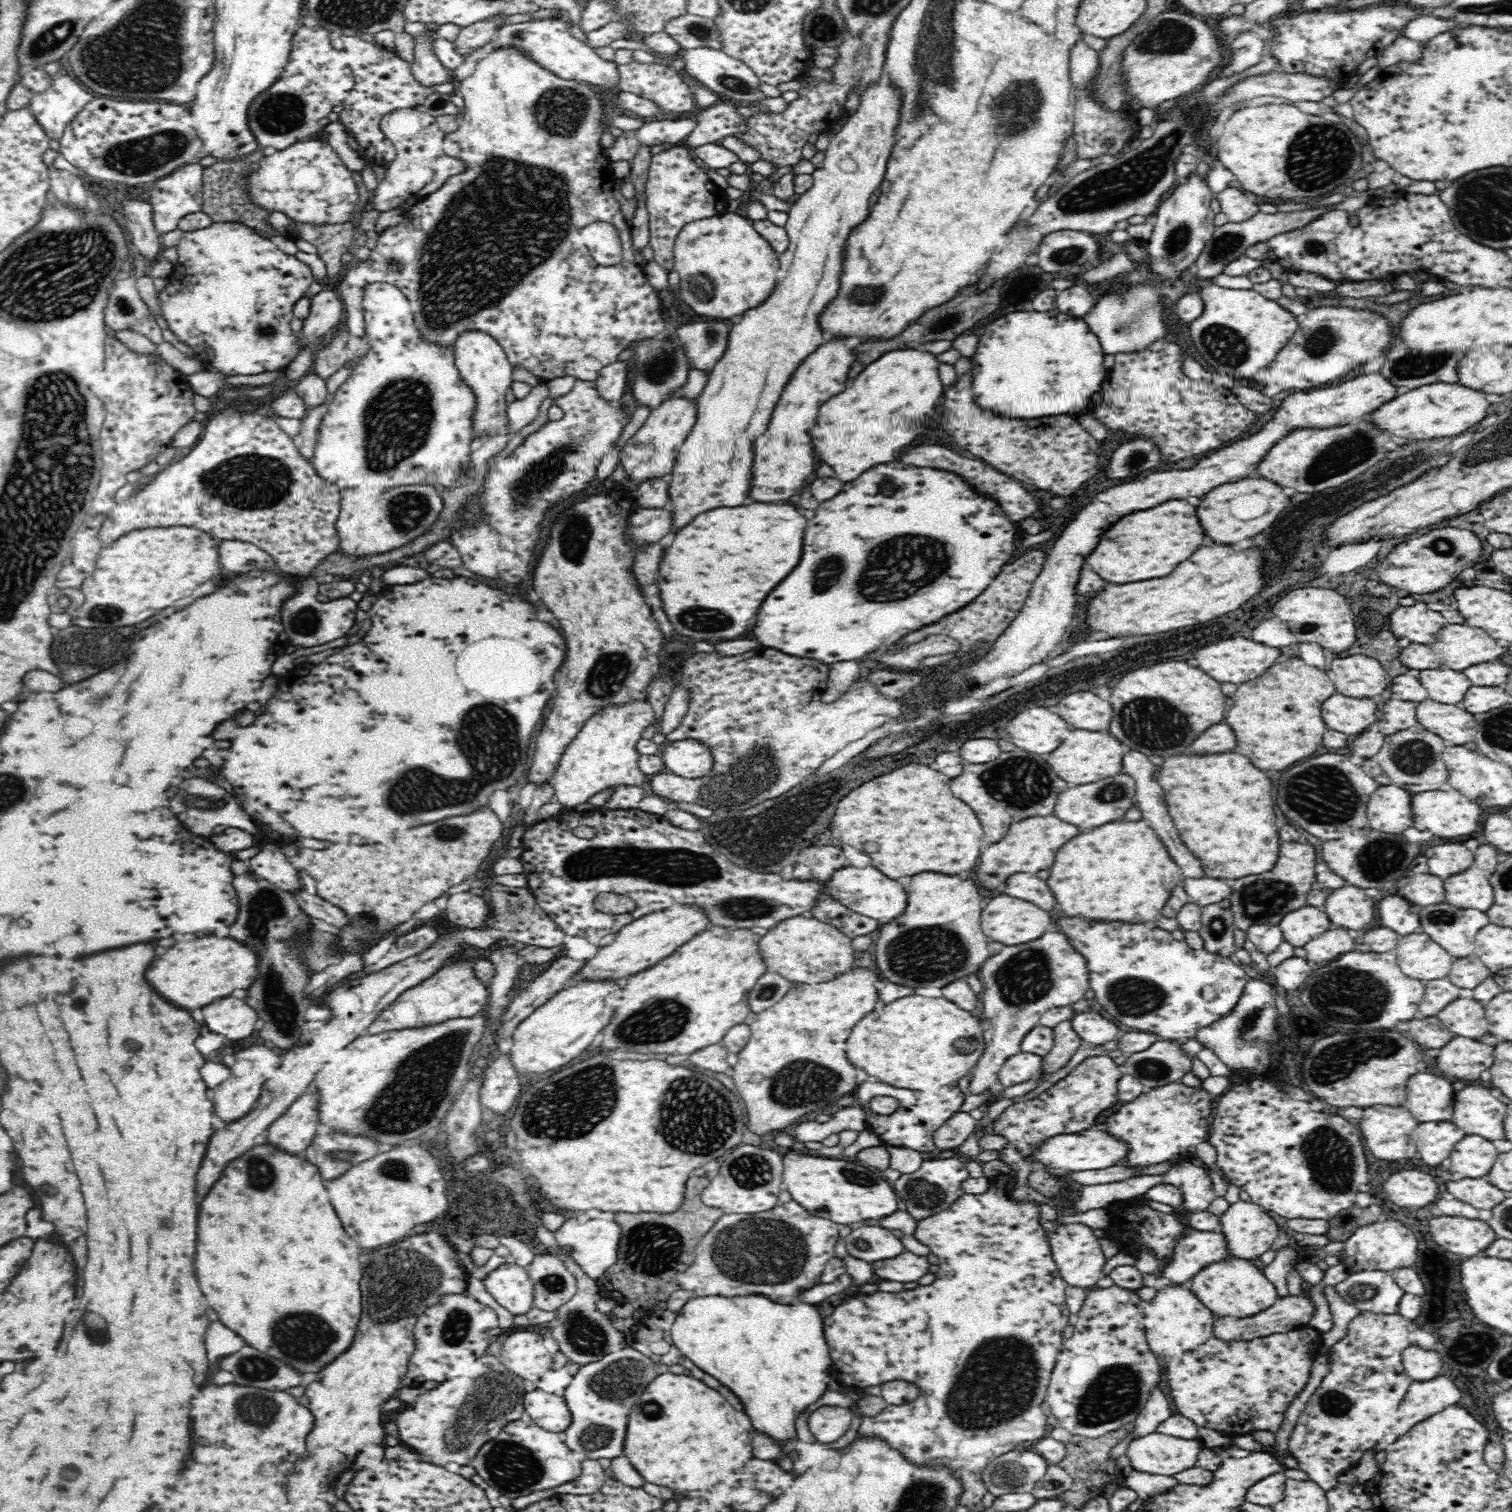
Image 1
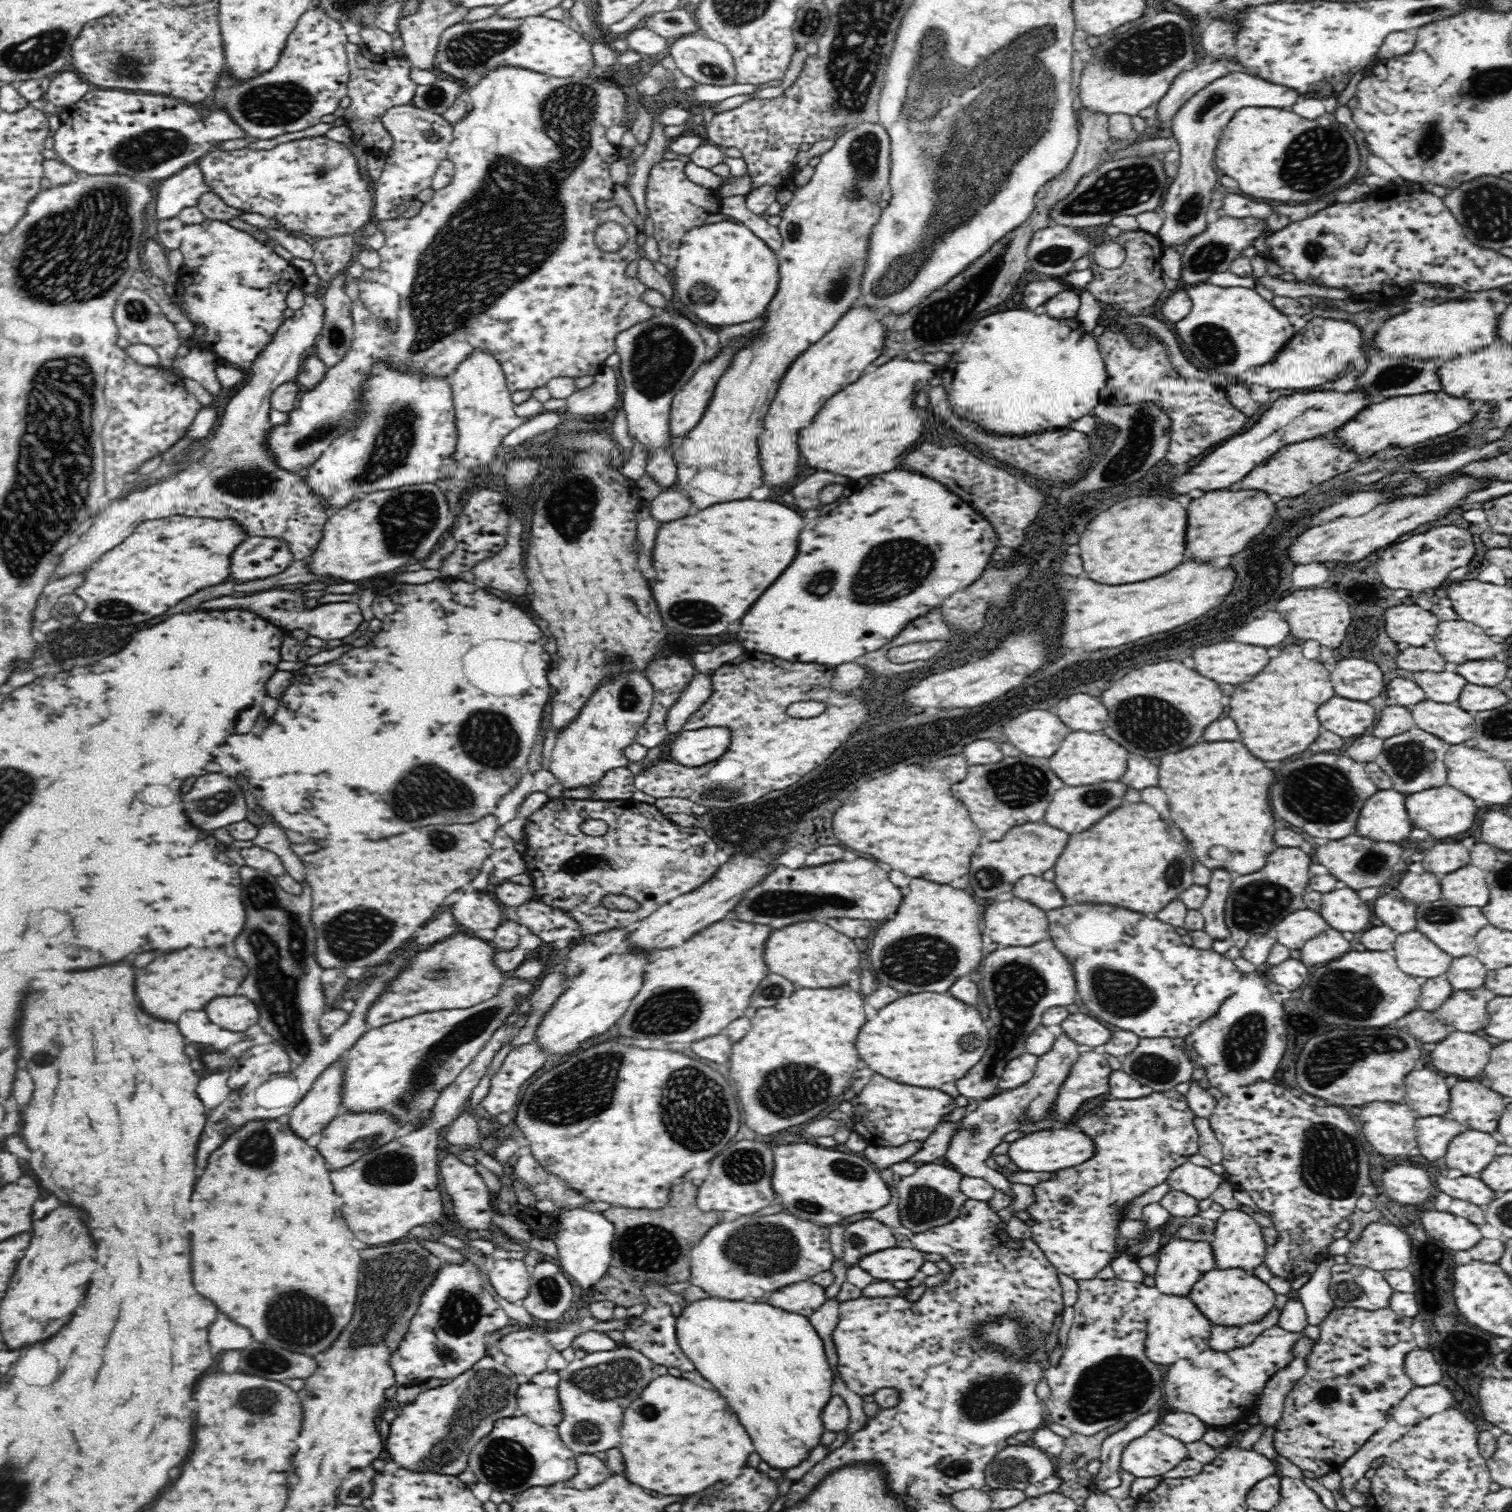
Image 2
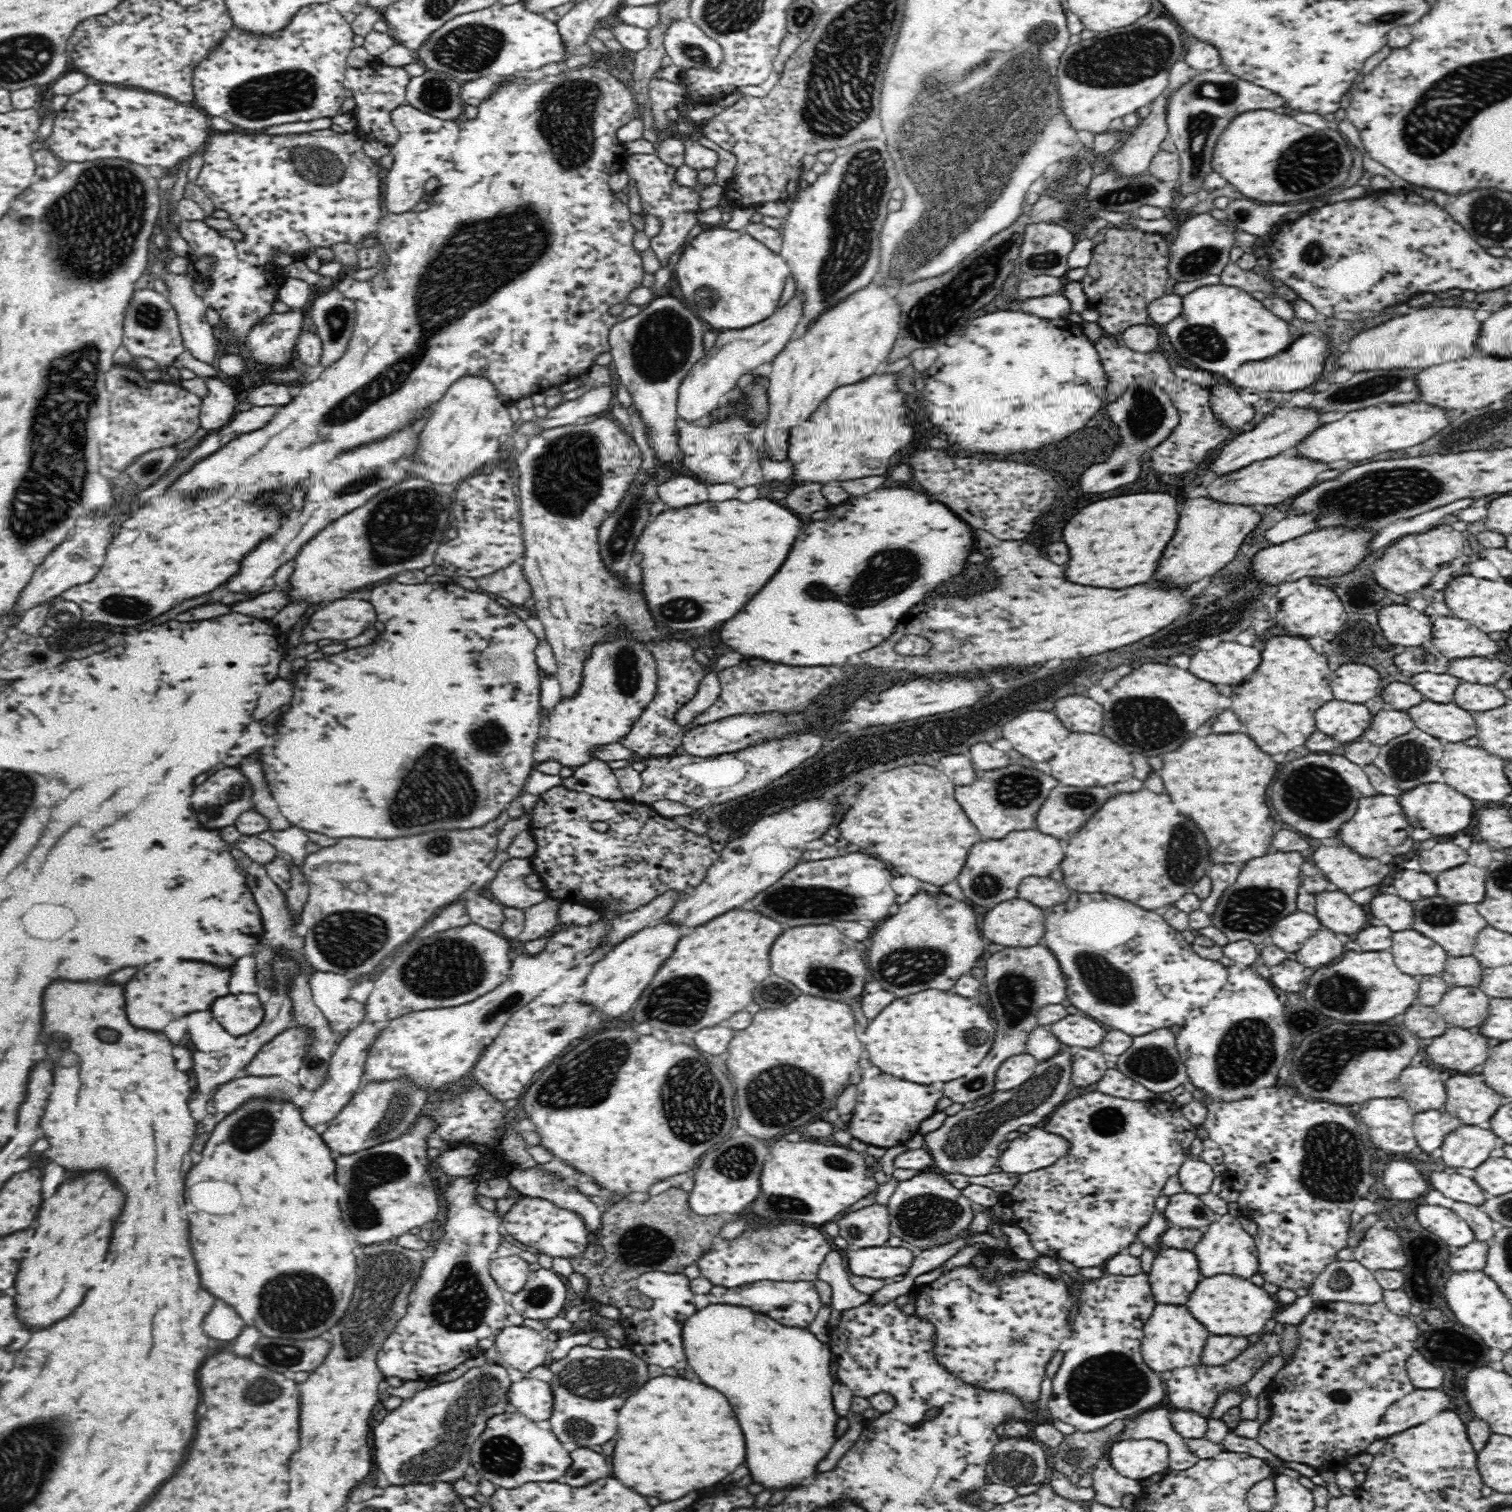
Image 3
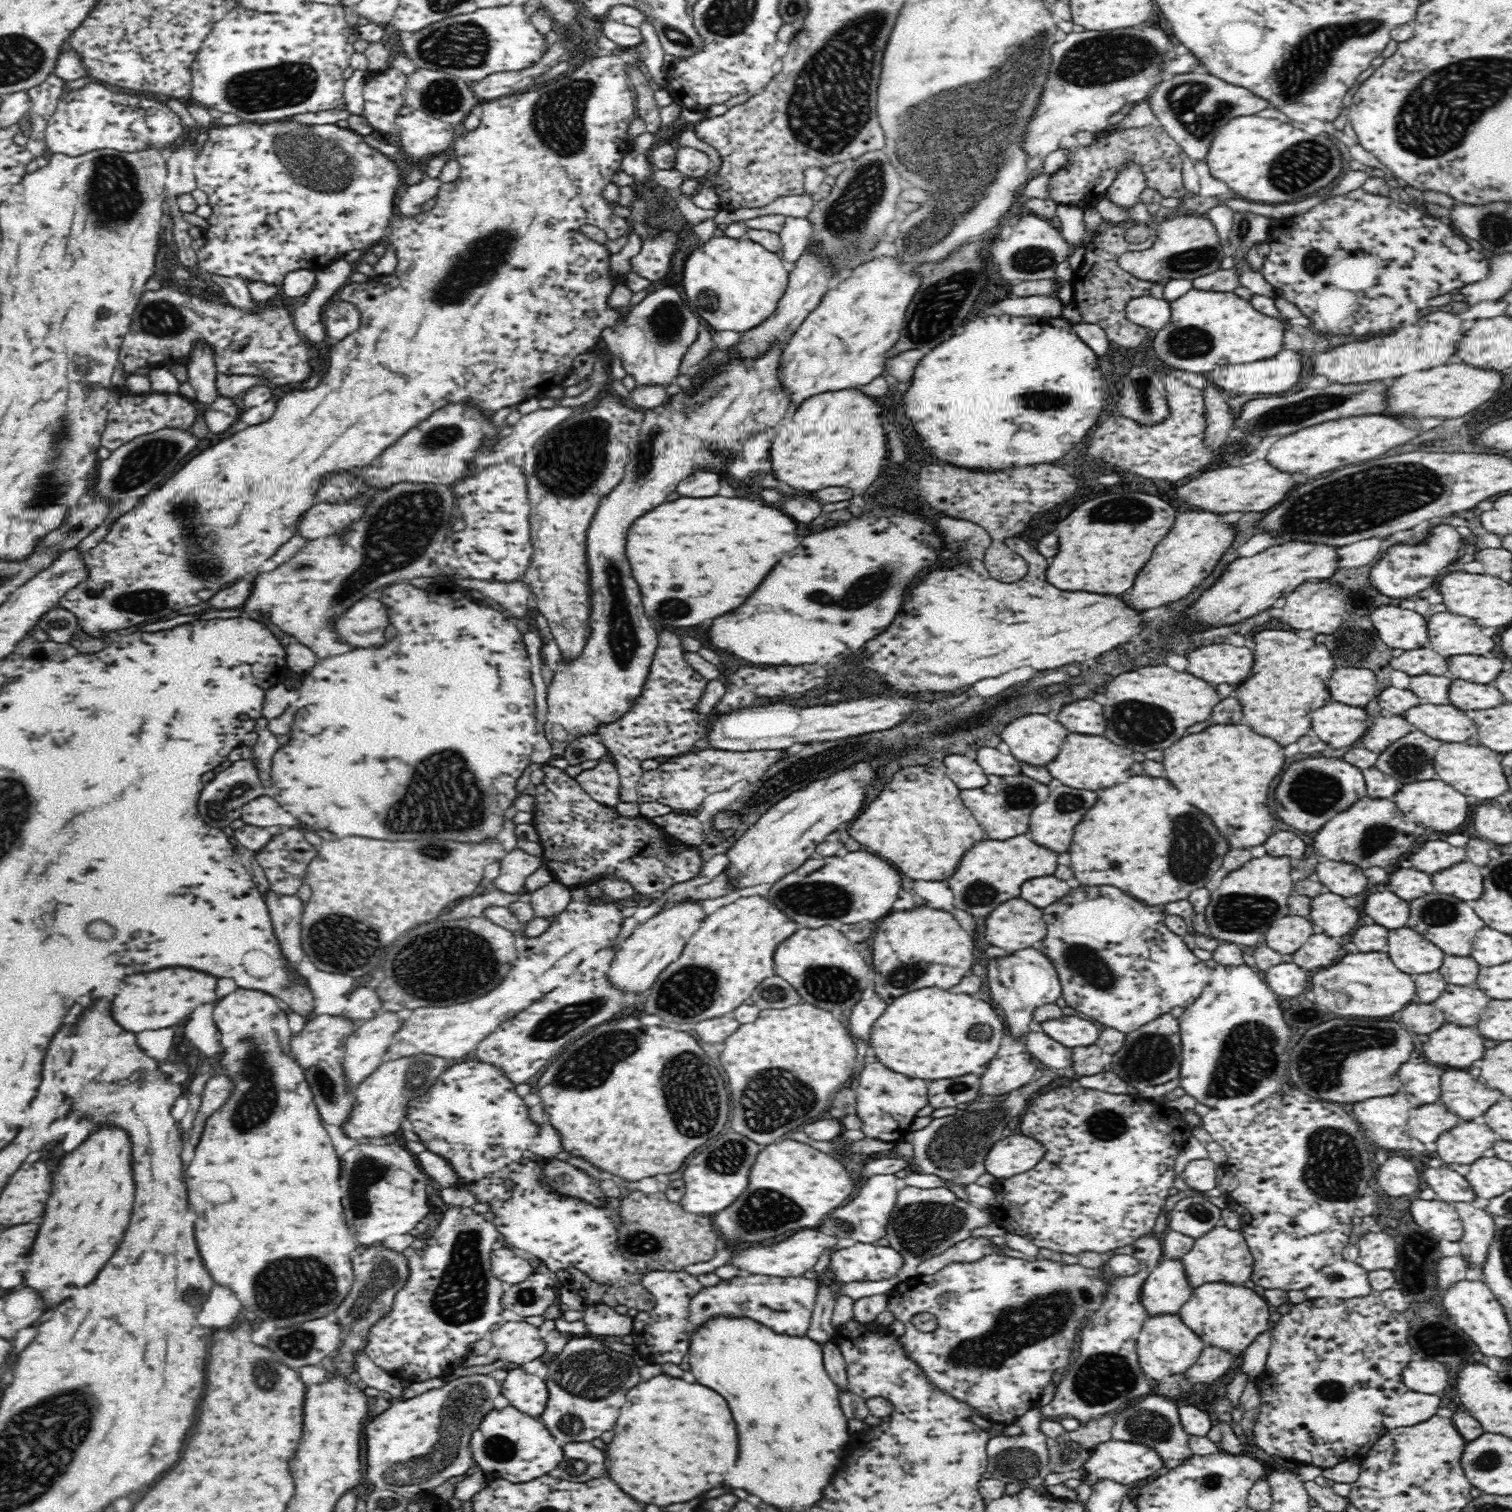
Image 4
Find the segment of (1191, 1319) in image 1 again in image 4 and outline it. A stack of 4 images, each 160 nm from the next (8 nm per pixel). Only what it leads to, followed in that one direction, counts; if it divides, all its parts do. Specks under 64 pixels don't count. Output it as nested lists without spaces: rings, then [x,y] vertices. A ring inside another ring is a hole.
[[[1166,1313],[1151,1316],[1144,1322],[1137,1338],[1140,1369],[1152,1381],[1162,1380],[1167,1376],[1182,1375],[1197,1362],[1204,1347],[1204,1341],[1184,1325],[1180,1315]]]

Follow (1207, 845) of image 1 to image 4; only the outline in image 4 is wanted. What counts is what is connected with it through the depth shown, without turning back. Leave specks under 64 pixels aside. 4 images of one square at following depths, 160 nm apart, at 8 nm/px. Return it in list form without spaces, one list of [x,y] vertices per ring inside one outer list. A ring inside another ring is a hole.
[[[1214,724],[1204,732],[1190,734],[1164,752],[1166,778],[1184,792],[1184,802],[1208,812],[1230,848],[1260,846],[1270,838],[1274,818],[1266,802],[1270,782],[1284,768],[1282,746],[1254,734],[1248,726]]]

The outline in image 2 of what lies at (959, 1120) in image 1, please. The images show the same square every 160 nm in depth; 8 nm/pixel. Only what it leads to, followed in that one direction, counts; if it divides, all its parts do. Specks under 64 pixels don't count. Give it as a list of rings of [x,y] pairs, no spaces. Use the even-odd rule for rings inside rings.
[[[940,1123],[924,1141],[922,1148],[904,1161],[910,1161],[910,1163],[916,1163],[916,1165],[920,1166],[926,1163],[933,1163],[936,1158],[942,1158],[946,1154],[946,1148],[950,1144],[950,1138],[952,1138],[954,1130],[956,1130],[954,1123]]]

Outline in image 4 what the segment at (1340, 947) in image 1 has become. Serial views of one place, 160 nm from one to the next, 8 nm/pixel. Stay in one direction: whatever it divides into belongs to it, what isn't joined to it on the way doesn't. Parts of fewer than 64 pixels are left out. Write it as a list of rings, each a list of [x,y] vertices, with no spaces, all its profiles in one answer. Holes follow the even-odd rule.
[[[1313,934],[1310,938],[1292,955],[1292,960],[1300,968],[1306,970],[1318,970],[1328,968],[1340,952],[1340,944],[1326,936],[1326,934]]]

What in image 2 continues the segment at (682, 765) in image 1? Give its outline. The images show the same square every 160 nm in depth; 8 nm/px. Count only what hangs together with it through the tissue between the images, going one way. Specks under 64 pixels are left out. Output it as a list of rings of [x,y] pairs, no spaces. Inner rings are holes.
[[[710,726],[696,730],[682,730],[674,740],[670,754],[684,767],[698,767],[713,762],[730,750],[731,730],[724,726]]]

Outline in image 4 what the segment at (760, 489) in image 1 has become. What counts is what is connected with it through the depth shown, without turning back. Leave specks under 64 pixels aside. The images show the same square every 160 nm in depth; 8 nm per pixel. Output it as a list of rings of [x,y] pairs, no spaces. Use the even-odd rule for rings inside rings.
[[[876,256],[854,268],[850,277],[836,281],[822,297],[820,304],[810,312],[782,351],[778,378],[792,395],[791,404],[798,406],[802,400],[821,393],[859,389],[886,372],[887,352],[901,338],[900,330],[905,323],[907,308],[922,284],[918,269],[907,266],[910,265],[906,265],[906,261],[898,261],[898,256]]]

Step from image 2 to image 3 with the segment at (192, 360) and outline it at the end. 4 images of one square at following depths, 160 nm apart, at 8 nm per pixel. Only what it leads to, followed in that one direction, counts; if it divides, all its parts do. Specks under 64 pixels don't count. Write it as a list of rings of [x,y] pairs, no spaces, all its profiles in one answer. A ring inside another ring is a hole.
[[[205,379],[208,386],[208,396],[202,399],[201,411],[199,412],[201,427],[208,430],[218,430],[227,425],[235,413],[238,412],[236,407],[236,396],[232,388],[220,379]]]

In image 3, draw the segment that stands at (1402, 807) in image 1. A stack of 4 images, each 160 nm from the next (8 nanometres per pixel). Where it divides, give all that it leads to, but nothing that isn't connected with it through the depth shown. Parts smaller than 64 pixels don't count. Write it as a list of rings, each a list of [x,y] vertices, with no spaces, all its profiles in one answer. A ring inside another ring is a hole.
[[[1376,794],[1358,802],[1354,816],[1338,826],[1336,837],[1340,838],[1340,845],[1346,845],[1362,857],[1380,859],[1384,854],[1406,854],[1412,848],[1412,826],[1408,824],[1408,818],[1397,796]]]

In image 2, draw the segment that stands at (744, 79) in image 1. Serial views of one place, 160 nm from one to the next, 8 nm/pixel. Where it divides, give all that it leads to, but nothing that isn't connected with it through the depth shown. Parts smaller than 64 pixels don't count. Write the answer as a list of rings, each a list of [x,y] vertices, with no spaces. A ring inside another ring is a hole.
[[[703,32],[682,34],[670,42],[670,55],[676,61],[684,76],[690,76],[697,84],[730,86],[736,78],[736,67],[729,50],[721,42],[706,36]]]

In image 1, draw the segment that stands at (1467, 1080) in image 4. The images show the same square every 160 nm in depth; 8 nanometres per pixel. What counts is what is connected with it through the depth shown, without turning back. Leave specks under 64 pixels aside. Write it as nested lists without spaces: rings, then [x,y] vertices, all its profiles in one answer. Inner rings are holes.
[[[1466,1086],[1456,1091],[1450,1121],[1467,1135],[1476,1134],[1486,1140],[1504,1136],[1506,1104],[1494,1098],[1484,1086]]]

